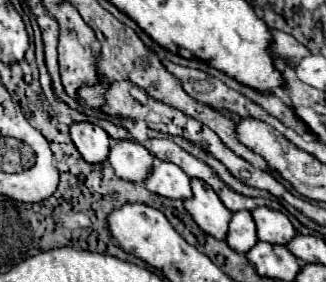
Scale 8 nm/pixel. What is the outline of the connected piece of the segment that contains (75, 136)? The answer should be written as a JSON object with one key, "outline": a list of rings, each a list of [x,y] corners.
{"outline":[[[88,121],[82,123],[72,123],[70,125],[70,137],[76,145],[76,149],[80,151],[80,155],[88,161],[88,163],[102,163],[108,157],[108,143],[110,137],[108,133]]]}

